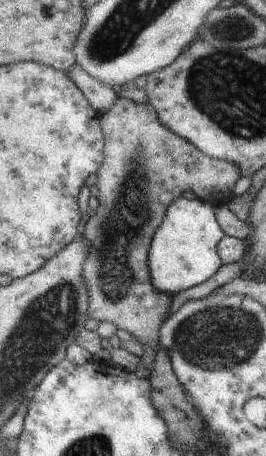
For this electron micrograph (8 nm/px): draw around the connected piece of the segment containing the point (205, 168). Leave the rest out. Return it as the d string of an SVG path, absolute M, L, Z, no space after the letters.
M117 98L111 103L109 111L100 115L100 129L105 141L103 163L97 173L97 189L99 189L99 207L90 213L81 228L83 239L91 241L91 249L87 249L87 259L83 263L83 281L89 293L89 309L87 318L99 322L113 324L117 329L129 332L143 346L141 363L151 372L155 363L155 346L160 343L161 325L169 317L173 296L157 291L151 283L149 270L149 251L156 236L158 226L165 216L165 209L185 191L201 191L201 195L209 199L211 206L227 203L233 196L234 187L240 179L239 167L233 163L225 163L221 159L205 156L191 142L179 137L167 129L155 111L153 105L139 104L127 98Z

